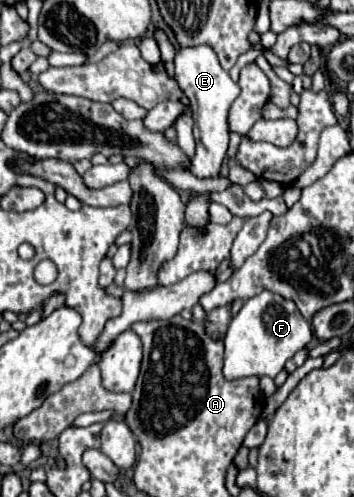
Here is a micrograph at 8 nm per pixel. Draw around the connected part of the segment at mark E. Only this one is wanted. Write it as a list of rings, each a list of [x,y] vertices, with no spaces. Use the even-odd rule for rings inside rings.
[[[207,45],[195,47],[177,47],[175,53],[175,79],[183,93],[191,101],[193,109],[193,135],[195,135],[195,155],[191,157],[191,173],[199,179],[219,177],[223,159],[229,145],[227,129],[227,111],[239,95],[239,85],[229,77],[229,73],[219,65],[215,51]]]

